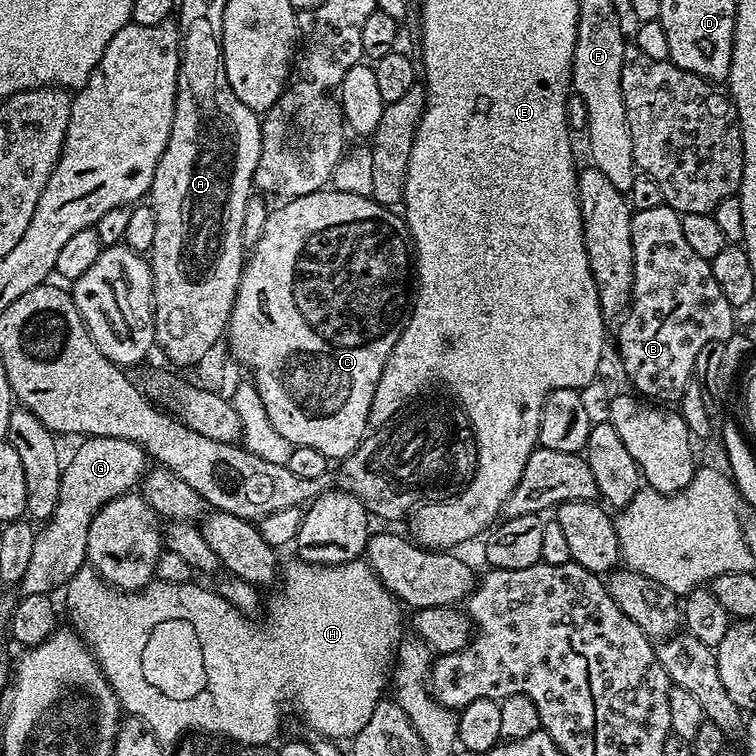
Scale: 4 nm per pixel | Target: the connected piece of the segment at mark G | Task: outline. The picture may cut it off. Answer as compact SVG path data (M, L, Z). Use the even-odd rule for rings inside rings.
M89 436L79 441L80 445L72 452L72 457L67 457L60 474L60 489L58 490L58 506L54 506L54 514L43 525L44 528L35 533L34 550L31 551L31 559L27 565L18 588L24 596L49 595L55 588L63 589L78 574L78 570L85 567L88 555L86 554L86 537L90 534L90 522L92 516L106 502L110 502L119 496L129 495L132 488L141 483L150 460L139 444L123 440L122 438L102 438L101 436Z

